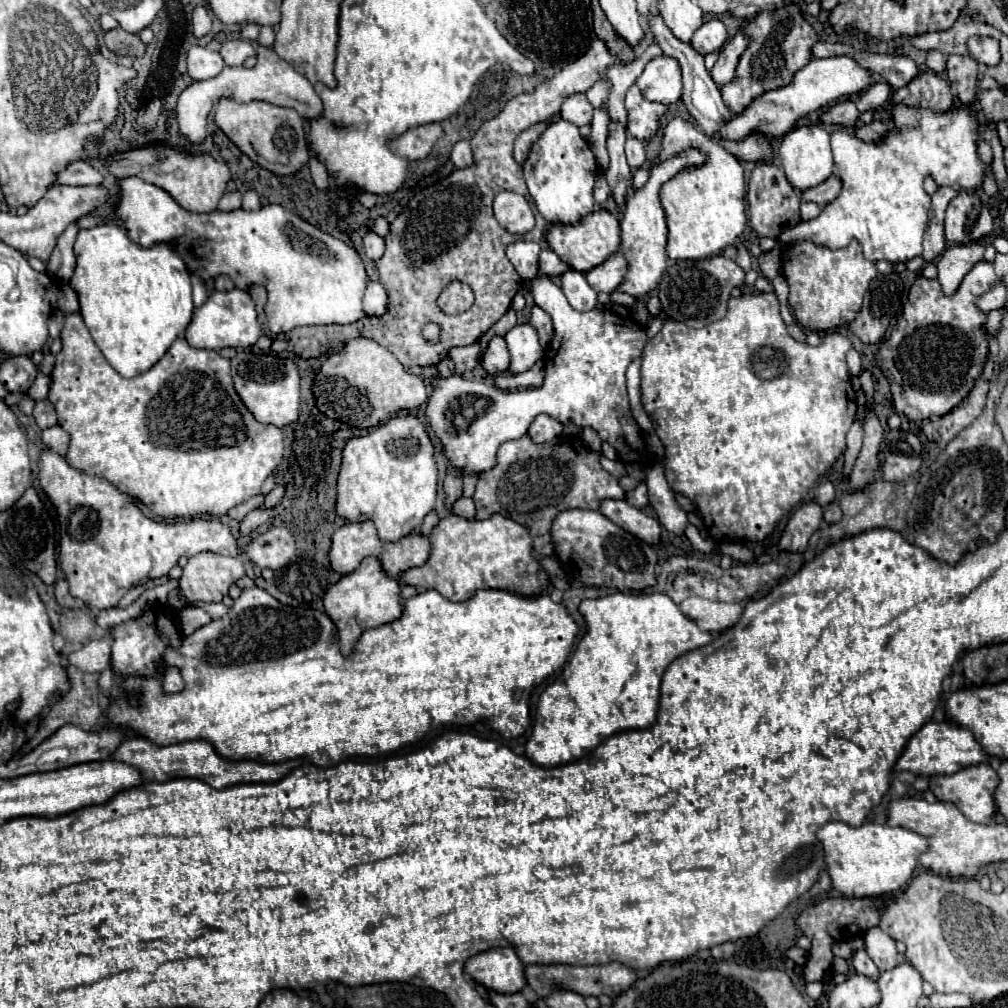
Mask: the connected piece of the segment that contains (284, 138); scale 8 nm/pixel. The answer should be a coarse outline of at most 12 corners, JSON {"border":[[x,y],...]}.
{"border":[[222,98],[222,132],[262,168],[310,158],[306,120],[268,102]]}

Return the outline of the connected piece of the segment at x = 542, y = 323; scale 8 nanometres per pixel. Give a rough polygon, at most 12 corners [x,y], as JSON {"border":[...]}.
{"border":[[532,308],[532,326],[546,348],[554,336],[552,318],[540,308]]}

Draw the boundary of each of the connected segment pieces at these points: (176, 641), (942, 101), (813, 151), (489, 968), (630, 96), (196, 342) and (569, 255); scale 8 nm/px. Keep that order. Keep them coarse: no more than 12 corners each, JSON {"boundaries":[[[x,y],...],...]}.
{"boundaries":[[[148,610],[116,626],[112,668],[156,676],[164,648],[180,646],[172,616]],[[934,72],[918,74],[892,94],[892,104],[946,112],[950,84]],[[790,130],[780,160],[796,190],[822,184],[834,166],[830,134]],[[512,948],[470,956],[464,972],[484,988],[516,994],[526,986]],[[636,86],[626,92],[626,130],[650,140],[666,106],[648,102]],[[214,290],[186,328],[190,346],[250,348],[260,334],[246,290]],[[594,210],[576,226],[554,224],[546,240],[588,272],[620,248],[620,224]]]}

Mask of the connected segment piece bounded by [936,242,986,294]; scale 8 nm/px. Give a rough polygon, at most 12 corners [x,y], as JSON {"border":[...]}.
{"border":[[982,242],[952,244],[936,260],[944,294],[954,294],[964,274],[984,260]]}

